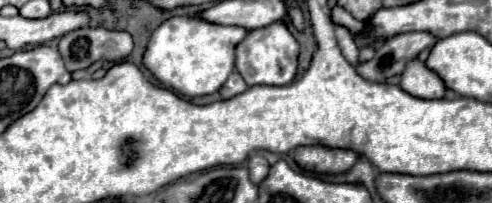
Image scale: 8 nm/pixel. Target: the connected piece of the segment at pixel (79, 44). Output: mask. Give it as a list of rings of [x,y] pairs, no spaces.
[[[78,28],[70,34],[64,34],[58,42],[62,60],[70,72],[88,68],[92,62],[96,62],[100,58],[112,60],[112,62],[126,60],[128,54],[132,52],[132,46],[134,46],[132,36],[128,32],[112,32],[112,30],[104,30],[104,28]]]

